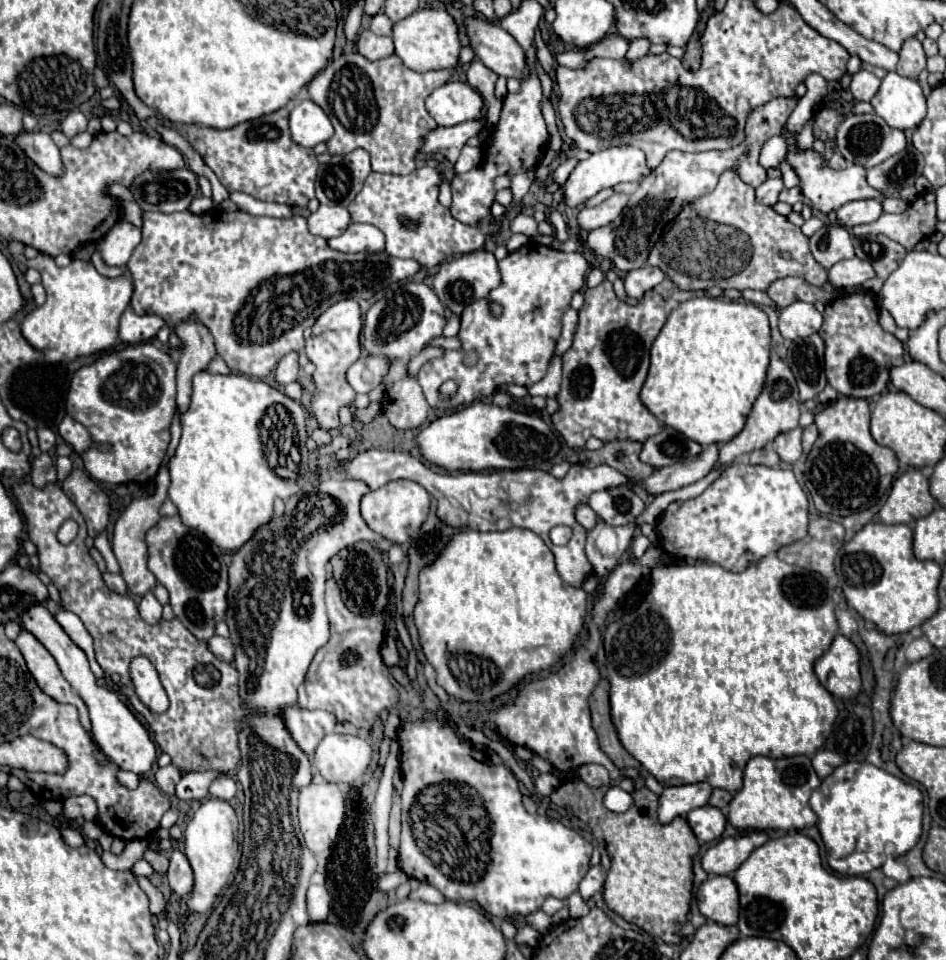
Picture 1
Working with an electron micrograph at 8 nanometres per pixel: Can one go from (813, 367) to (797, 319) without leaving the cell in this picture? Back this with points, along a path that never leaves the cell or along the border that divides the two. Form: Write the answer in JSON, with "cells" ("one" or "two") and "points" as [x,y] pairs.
{"cells":"two","points":[[786,342],[792,342],[798,339],[805,339],[806,337],[810,337],[810,335],[813,335],[814,333],[818,333]]}

